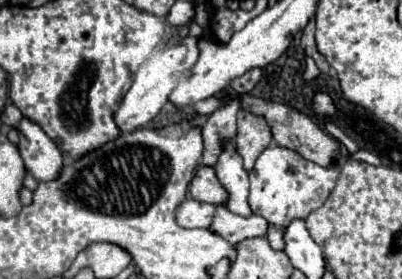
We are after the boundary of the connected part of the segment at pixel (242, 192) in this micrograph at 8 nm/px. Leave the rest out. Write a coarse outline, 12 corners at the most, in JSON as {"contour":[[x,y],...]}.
{"contour":[[225,143],[215,163],[219,183],[229,193],[225,207],[249,217],[249,177],[241,155]]}

